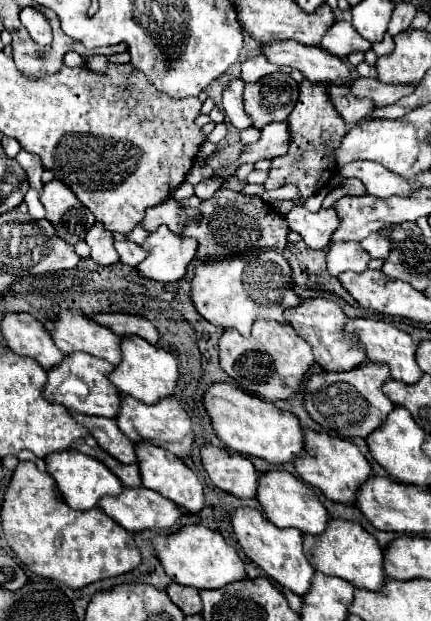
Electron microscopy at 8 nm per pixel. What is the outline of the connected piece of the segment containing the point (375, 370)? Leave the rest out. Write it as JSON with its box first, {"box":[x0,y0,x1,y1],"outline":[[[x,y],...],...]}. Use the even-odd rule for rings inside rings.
{"box":[305,362,395,438],"outline":[[[363,362],[363,366],[349,372],[323,372],[313,374],[305,382],[305,408],[311,418],[321,424],[329,434],[341,438],[367,438],[377,430],[395,404],[383,394],[383,384],[391,380],[387,366]]]}

